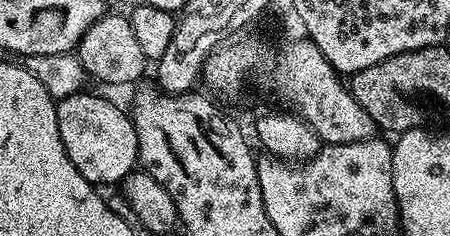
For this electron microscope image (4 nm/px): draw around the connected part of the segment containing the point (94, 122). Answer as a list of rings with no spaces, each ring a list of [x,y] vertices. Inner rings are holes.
[[[80,91],[58,100],[55,105],[59,119],[59,137],[67,151],[67,159],[75,163],[75,171],[92,185],[104,187],[124,182],[138,168],[137,136],[133,118],[113,101]]]

